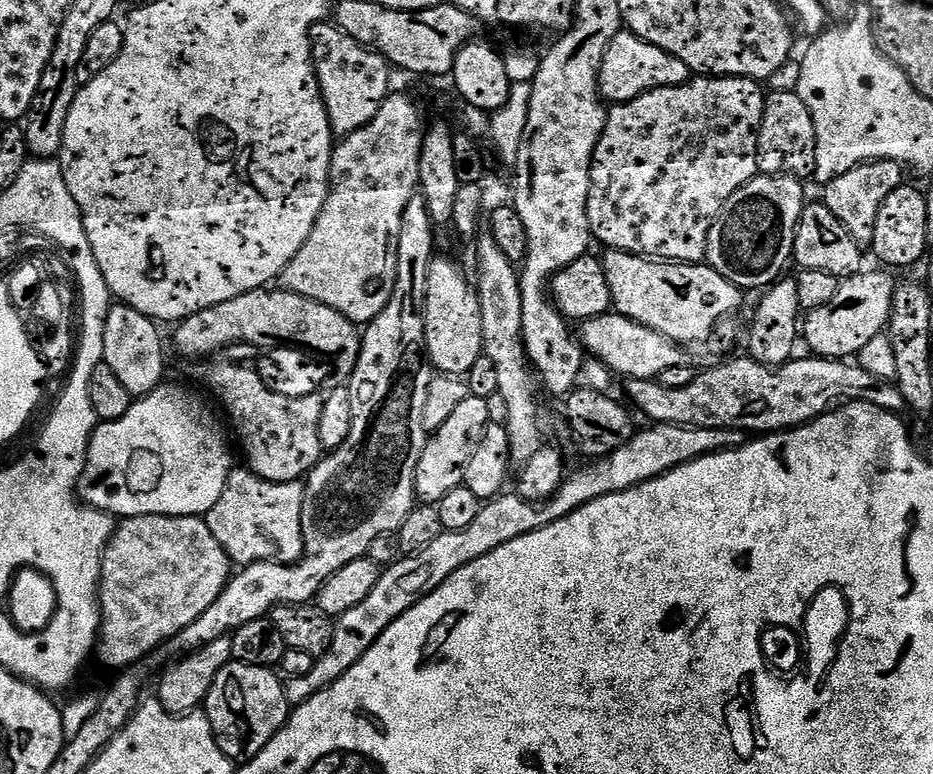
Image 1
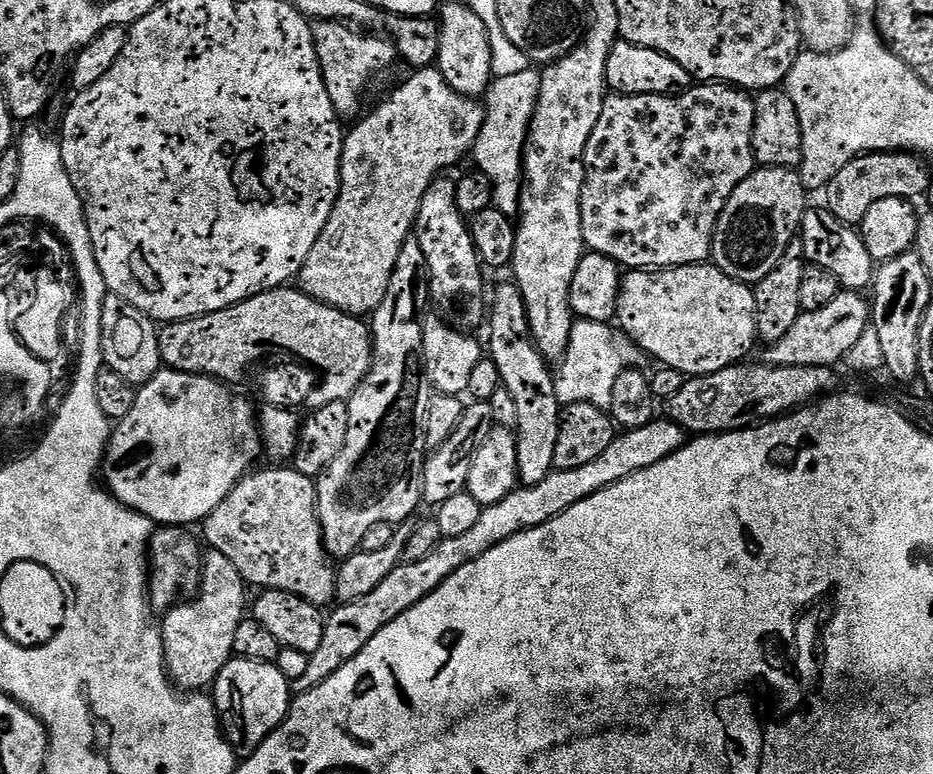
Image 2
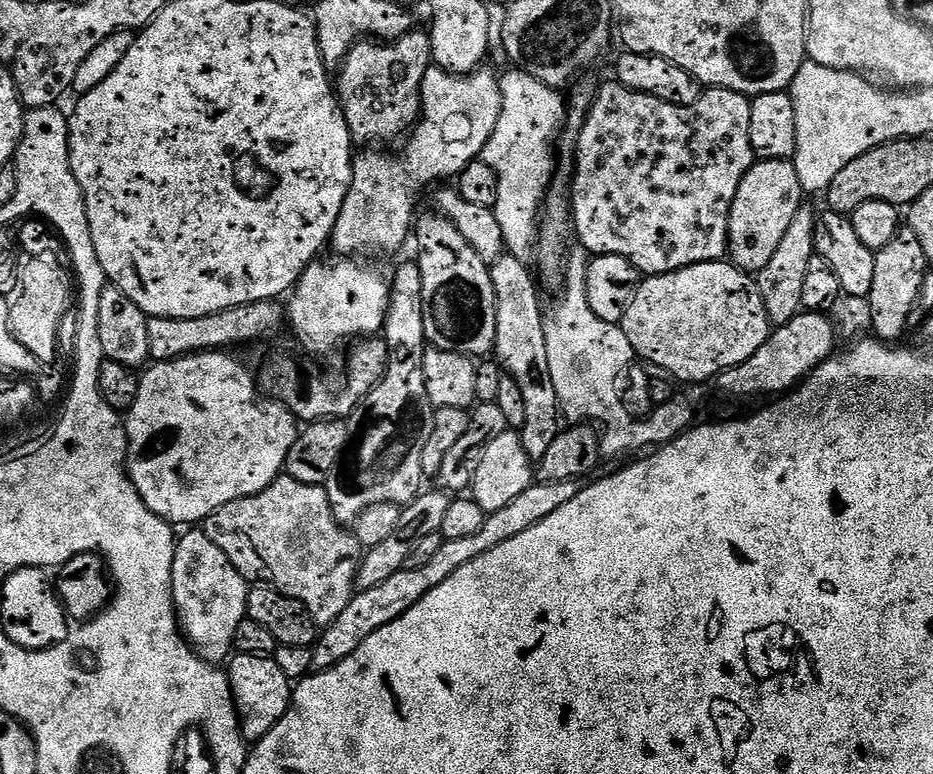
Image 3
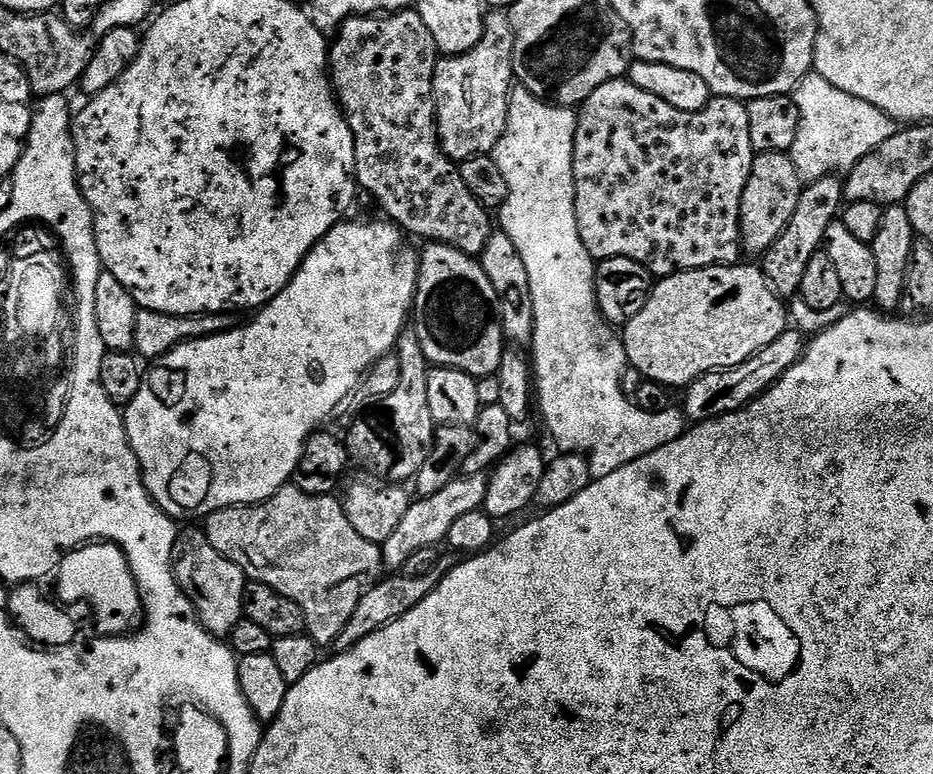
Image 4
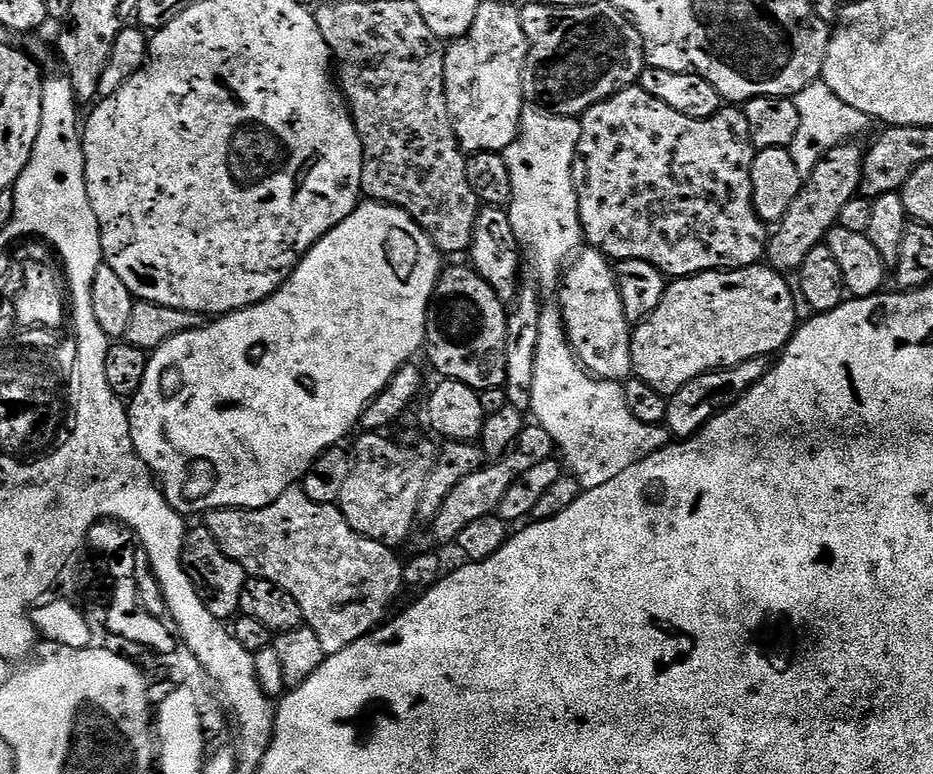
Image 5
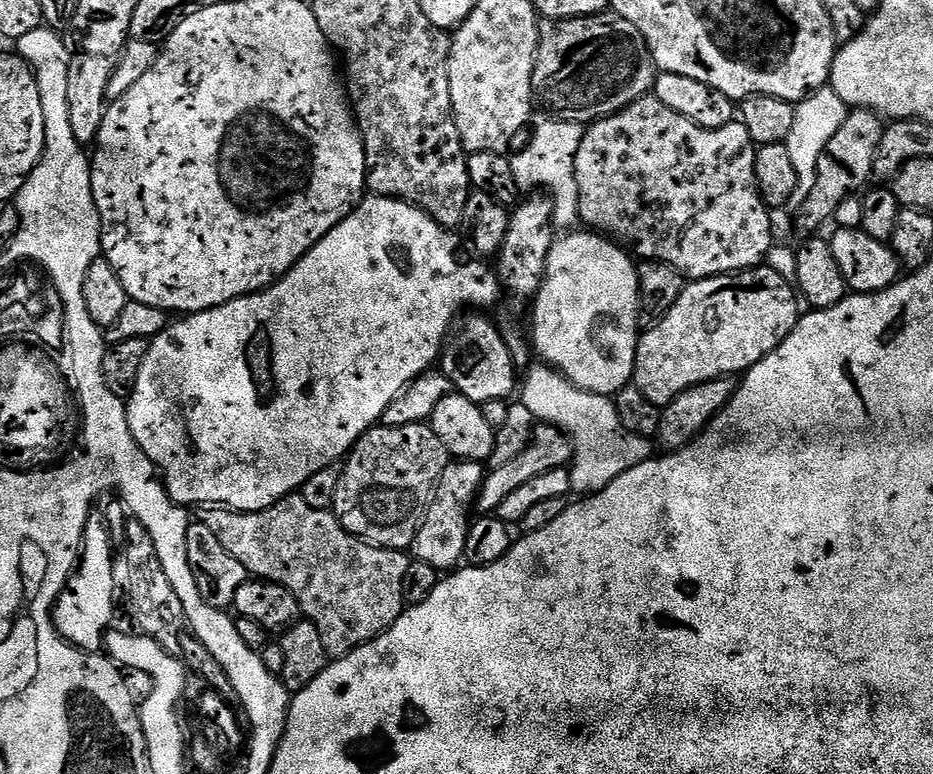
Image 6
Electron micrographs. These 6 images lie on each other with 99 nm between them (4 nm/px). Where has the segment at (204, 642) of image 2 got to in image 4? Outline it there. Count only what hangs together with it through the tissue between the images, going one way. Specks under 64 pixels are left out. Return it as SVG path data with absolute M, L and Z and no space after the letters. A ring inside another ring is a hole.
M188 526L179 533L176 545L172 551L172 572L176 576L178 586L188 593L196 614L205 628L217 638L231 637L234 626L245 619L244 586L246 577L244 571L230 558L218 554L214 546L210 546L208 536L203 527Z

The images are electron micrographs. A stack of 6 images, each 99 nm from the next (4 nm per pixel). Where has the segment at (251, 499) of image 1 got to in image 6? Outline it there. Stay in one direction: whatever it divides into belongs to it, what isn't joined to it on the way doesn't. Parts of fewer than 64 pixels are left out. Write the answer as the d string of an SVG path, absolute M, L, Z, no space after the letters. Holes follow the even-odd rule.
M298 494L287 496L274 506L257 512L234 512L223 506L208 506L198 516L199 523L214 530L214 538L246 566L253 577L269 580L286 586L294 598L298 598L301 613L322 634L322 646L326 646L329 657L339 658L353 652L359 644L380 636L404 613L406 607L402 594L402 578L410 563L407 551L395 548L378 548L366 540L350 535L341 526L336 513L323 508L314 510Z

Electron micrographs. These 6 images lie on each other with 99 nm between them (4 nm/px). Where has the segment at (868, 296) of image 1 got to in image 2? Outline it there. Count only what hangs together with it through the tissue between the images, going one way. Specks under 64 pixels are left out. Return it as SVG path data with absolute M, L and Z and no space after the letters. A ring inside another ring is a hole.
M841 290L834 302L822 306L822 310L801 312L798 322L790 326L790 334L780 338L767 349L767 363L774 368L790 366L814 366L815 368L832 368L843 361L844 356L858 342L863 332L870 325L869 297L856 290Z

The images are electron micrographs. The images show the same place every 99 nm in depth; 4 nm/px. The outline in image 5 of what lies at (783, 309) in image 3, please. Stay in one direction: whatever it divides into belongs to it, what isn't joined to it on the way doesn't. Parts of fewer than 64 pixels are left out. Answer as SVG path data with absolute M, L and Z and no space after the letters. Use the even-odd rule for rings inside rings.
M856 142L840 144L834 150L827 152L825 156L820 157L818 166L814 166L812 173L801 183L798 198L794 198L794 202L790 202L790 210L786 210L786 214L775 225L776 232L774 228L769 235L766 253L767 267L775 268L781 274L795 273L802 266L802 262L806 262L806 254L810 254L810 250L814 250L814 246L825 243L830 229L839 225L842 206L846 206L846 202L853 200L860 192L865 149L859 148L858 145L859 143Z

